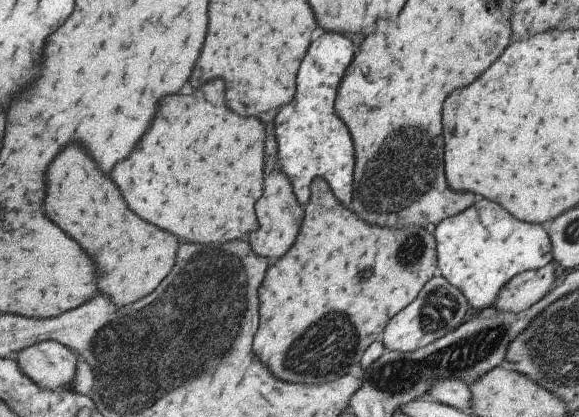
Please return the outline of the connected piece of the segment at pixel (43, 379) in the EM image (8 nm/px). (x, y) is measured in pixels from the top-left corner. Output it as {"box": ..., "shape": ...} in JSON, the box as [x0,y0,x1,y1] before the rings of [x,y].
{"box":[16,341,78,389],"shape":[[[43,341],[16,354],[21,370],[43,389],[69,387],[77,377],[78,354],[57,341]]]}

